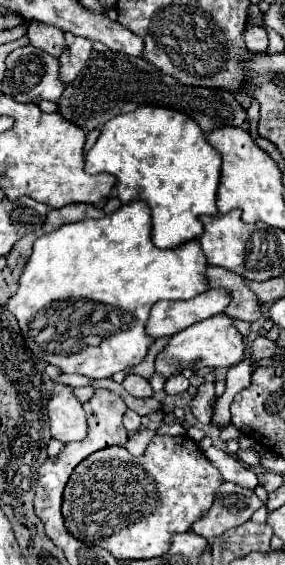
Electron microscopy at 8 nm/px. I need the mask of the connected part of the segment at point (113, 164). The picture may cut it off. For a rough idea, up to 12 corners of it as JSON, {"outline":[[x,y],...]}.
{"outline":[[158,105],[112,117],[86,173],[152,209],[160,249],[216,215],[220,153]]}

